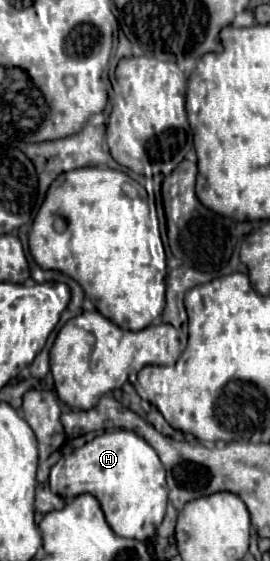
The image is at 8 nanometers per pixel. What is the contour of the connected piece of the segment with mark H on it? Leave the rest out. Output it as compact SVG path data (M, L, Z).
M108 430L69 455L52 467L48 480L51 491L65 499L92 494L98 498L106 522L118 536L142 542L150 540L166 514L168 502L166 472L154 448L136 432Z

